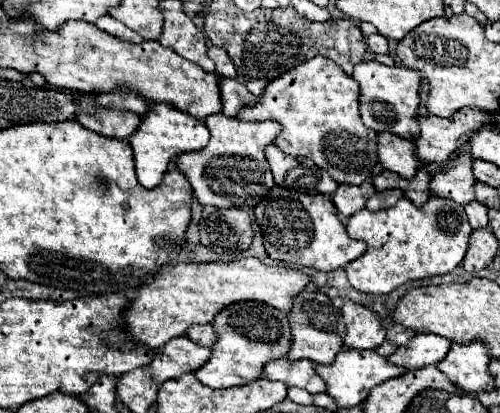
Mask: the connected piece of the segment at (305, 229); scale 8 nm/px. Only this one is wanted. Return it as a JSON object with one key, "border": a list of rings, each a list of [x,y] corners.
{"border":[[[274,186],[272,192],[254,208],[258,226],[264,236],[264,248],[272,260],[286,264],[310,266],[322,272],[344,268],[366,252],[366,244],[346,234],[344,222],[336,214],[332,200],[326,196],[310,196]]]}

